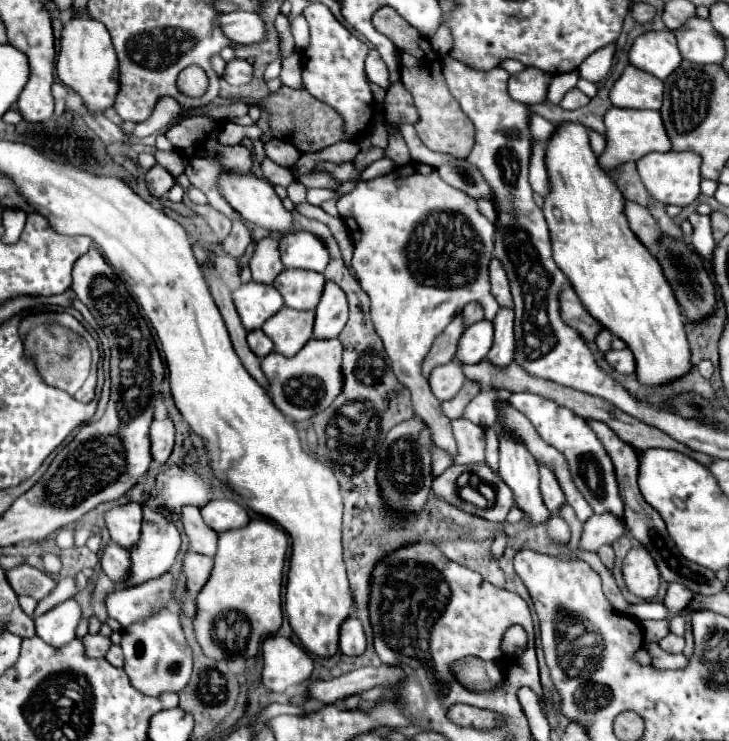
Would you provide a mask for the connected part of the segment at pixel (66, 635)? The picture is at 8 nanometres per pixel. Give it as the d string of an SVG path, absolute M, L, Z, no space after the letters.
M65 600L53 610L35 618L37 636L53 648L61 648L75 638L75 628L81 620L81 608L75 600Z

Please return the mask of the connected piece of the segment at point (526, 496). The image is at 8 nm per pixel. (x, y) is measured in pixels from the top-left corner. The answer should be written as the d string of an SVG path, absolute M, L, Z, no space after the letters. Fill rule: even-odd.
M497 418L495 420L493 430L497 432L497 438L499 438L499 476L513 490L515 504L531 518L531 522L535 522L535 524L545 522L551 516L551 512L547 510L547 506L541 500L541 492L539 492L539 472L537 472L535 458L529 454L527 446L505 426L503 418Z

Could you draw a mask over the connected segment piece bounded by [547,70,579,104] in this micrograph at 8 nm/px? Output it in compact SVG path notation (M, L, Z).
M577 70L565 72L565 74L557 74L557 76L553 78L553 82L551 82L551 96L547 96L547 100L551 100L553 104L559 104L561 98L563 98L563 94L565 94L567 90L575 88L577 80L579 80Z

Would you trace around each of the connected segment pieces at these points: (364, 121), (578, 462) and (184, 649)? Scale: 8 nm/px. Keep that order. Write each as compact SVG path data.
M323 4L307 6L303 16L307 18L310 29L310 44L301 58L303 84L311 96L333 106L345 118L347 140L355 140L359 132L369 128L375 116L371 82L369 78L363 78L363 64L369 46L337 22L331 10Z
M531 392L513 394L509 398L509 404L513 408L521 410L531 420L531 424L537 428L539 436L545 442L549 442L553 448L557 448L559 452L565 454L565 458L569 460L569 468L571 468L575 486L583 492L587 502L595 508L595 514L611 512L611 514L623 516L623 504L621 504L621 498L619 498L611 458L607 456L603 444L597 440L597 436L593 434L593 430L587 426L587 422L581 416L573 414L569 408L563 408L563 406L555 404L553 400L547 400L543 396L531 394Z
M161 608L147 616L143 622L135 622L121 630L121 648L125 654L125 672L133 686L143 694L157 696L161 692L179 692L191 676L191 648L179 624L179 614L169 608Z

